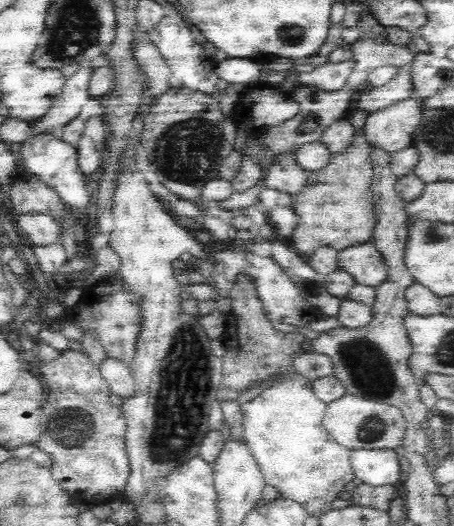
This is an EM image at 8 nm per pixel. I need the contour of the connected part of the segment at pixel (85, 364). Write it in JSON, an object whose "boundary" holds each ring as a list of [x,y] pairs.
{"boundary":[[[67,350],[67,352],[59,352],[59,358],[55,358],[55,360],[51,360],[51,362],[36,362],[36,365],[39,366],[39,368],[37,368],[41,374],[39,377],[41,380],[46,382],[44,385],[46,389],[46,399],[39,422],[41,436],[39,437],[37,444],[41,450],[44,450],[52,455],[54,463],[50,470],[53,472],[53,477],[55,477],[55,480],[59,481],[59,484],[61,484],[63,488],[71,493],[82,491],[83,496],[85,496],[85,500],[92,506],[97,504],[106,504],[109,502],[113,494],[117,494],[117,492],[125,492],[128,481],[131,478],[131,461],[129,461],[126,447],[126,432],[128,426],[124,411],[110,403],[110,389],[107,385],[107,381],[102,377],[99,368],[94,366],[85,351],[75,352],[75,350]]]}

